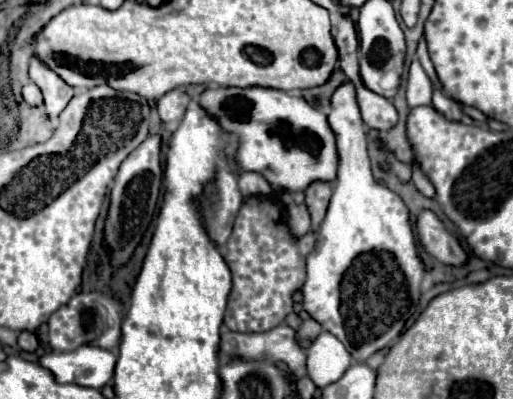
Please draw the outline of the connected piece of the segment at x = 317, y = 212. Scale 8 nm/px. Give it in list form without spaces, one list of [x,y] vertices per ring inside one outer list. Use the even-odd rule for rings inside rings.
[[[315,182],[305,190],[305,204],[307,210],[311,214],[311,230],[319,230],[325,214],[327,214],[327,206],[331,200],[331,184],[327,182]]]

